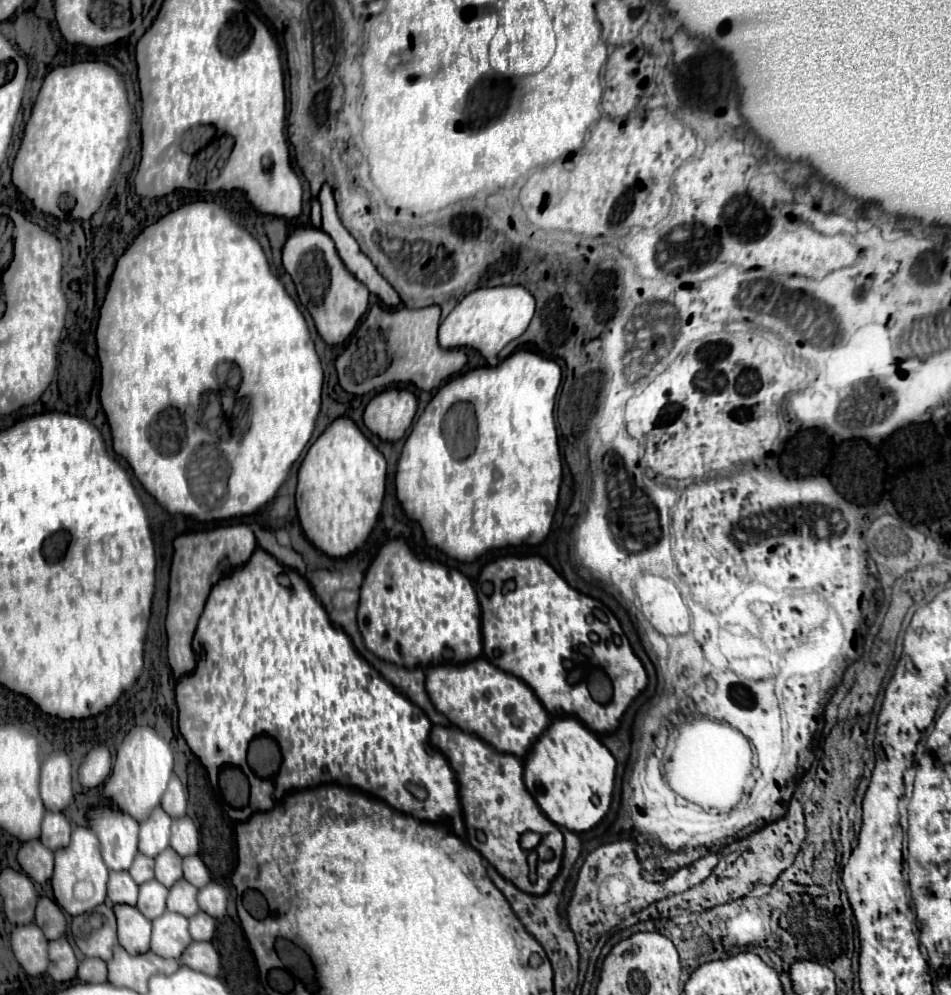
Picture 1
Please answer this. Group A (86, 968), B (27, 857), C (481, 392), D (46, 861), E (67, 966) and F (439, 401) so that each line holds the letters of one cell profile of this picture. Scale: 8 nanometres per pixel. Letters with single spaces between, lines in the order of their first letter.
A
B D
C F
E

